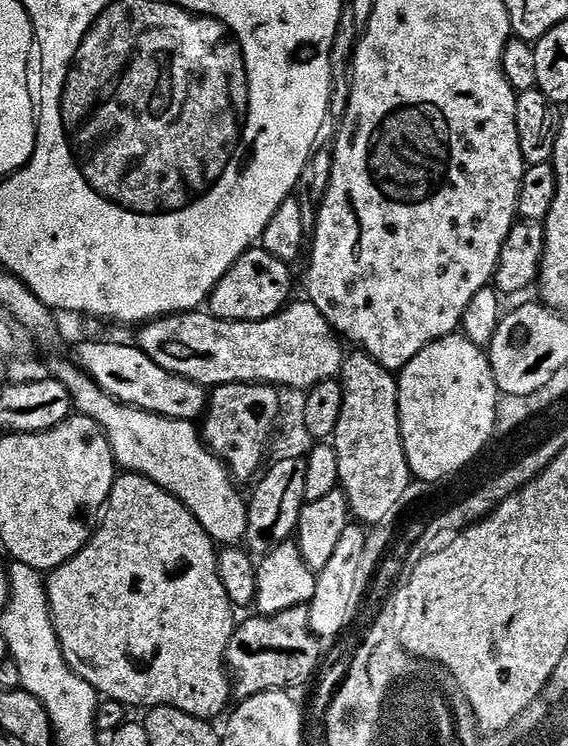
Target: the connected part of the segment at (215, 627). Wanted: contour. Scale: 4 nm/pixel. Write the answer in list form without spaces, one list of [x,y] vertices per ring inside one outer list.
[[[125,471],[117,475],[112,493],[108,495],[103,516],[104,525],[97,532],[95,529],[94,535],[85,544],[83,550],[62,566],[52,569],[46,580],[48,607],[52,610],[52,625],[56,628],[56,636],[60,639],[60,648],[64,652],[65,662],[91,688],[95,688],[101,697],[109,696],[110,699],[117,700],[120,704],[141,704],[144,710],[159,707],[177,708],[191,716],[216,718],[212,716],[218,715],[227,706],[228,699],[233,699],[234,696],[234,688],[230,683],[230,672],[226,667],[228,643],[234,635],[234,623],[232,624],[234,605],[222,586],[222,578],[218,570],[217,545],[208,537],[204,527],[196,521],[192,511],[177,496],[173,496],[168,489],[157,484],[149,476],[141,476],[139,472]]]

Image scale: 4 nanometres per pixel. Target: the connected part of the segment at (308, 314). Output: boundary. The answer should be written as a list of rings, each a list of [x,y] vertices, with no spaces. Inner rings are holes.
[[[292,302],[277,316],[248,322],[248,384],[311,390],[343,373],[346,351],[332,324],[310,302]]]

